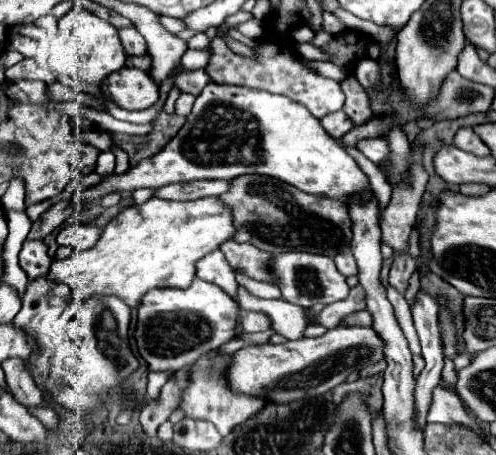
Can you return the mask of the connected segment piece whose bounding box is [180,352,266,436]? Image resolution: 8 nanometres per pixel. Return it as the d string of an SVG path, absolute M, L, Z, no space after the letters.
M208 352L208 356L202 356L196 364L190 366L192 384L184 390L182 402L180 402L180 408L184 410L188 418L200 418L200 420L214 422L214 426L222 430L222 436L232 432L232 428L238 426L240 422L256 416L256 412L266 404L266 400L260 400L254 396L240 396L228 388L226 378L224 378L228 364L230 360L216 352Z

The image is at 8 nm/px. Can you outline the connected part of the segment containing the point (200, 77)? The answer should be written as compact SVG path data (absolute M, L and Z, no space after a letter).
M194 70L194 72L178 72L174 86L178 86L182 92L190 92L196 96L200 94L200 88L204 88L204 84L208 82L210 78L206 76L204 70Z

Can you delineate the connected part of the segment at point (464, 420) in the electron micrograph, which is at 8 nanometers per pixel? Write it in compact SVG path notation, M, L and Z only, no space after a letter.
M436 386L432 392L432 404L426 416L426 422L442 422L442 424L472 424L476 432L480 432L476 420L468 414L466 408L460 406L458 396Z

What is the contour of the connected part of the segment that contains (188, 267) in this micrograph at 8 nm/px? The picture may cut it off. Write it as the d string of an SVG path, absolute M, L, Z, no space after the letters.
M150 198L142 206L128 206L120 214L116 214L104 228L98 242L84 252L74 252L64 260L54 260L48 270L48 280L62 282L70 286L70 304L78 308L88 298L94 296L118 296L130 308L140 306L144 294L152 288L188 288L196 276L196 260L212 252L212 248L220 248L226 240L230 240L234 232L230 208L218 204L218 198L204 198L194 202L168 202Z

